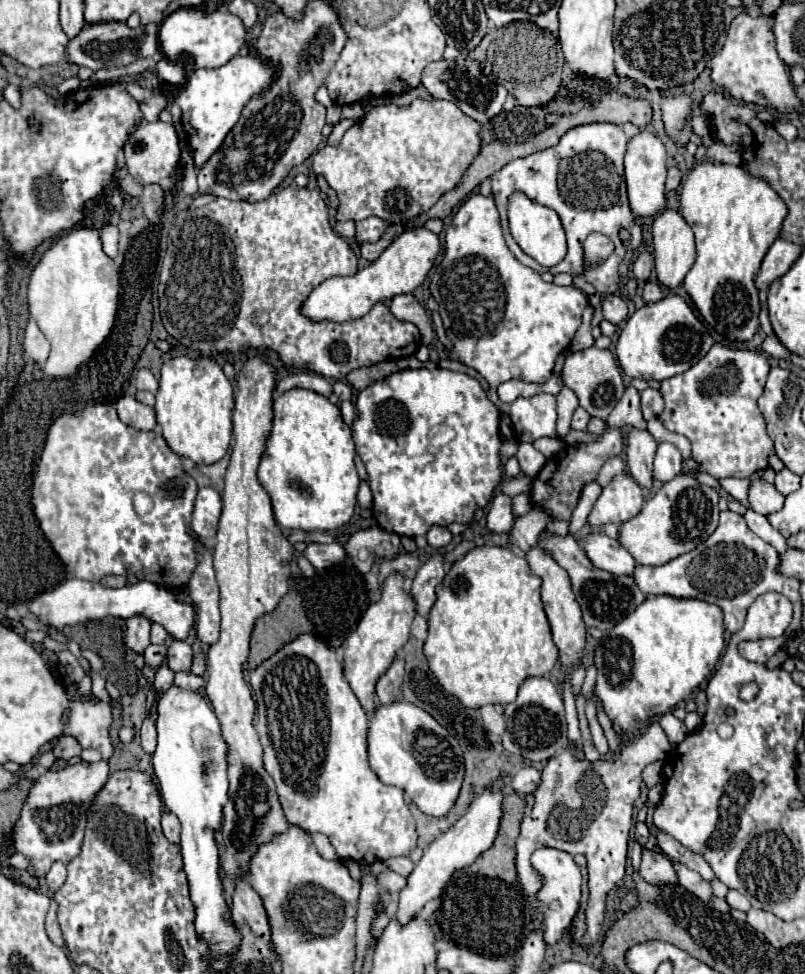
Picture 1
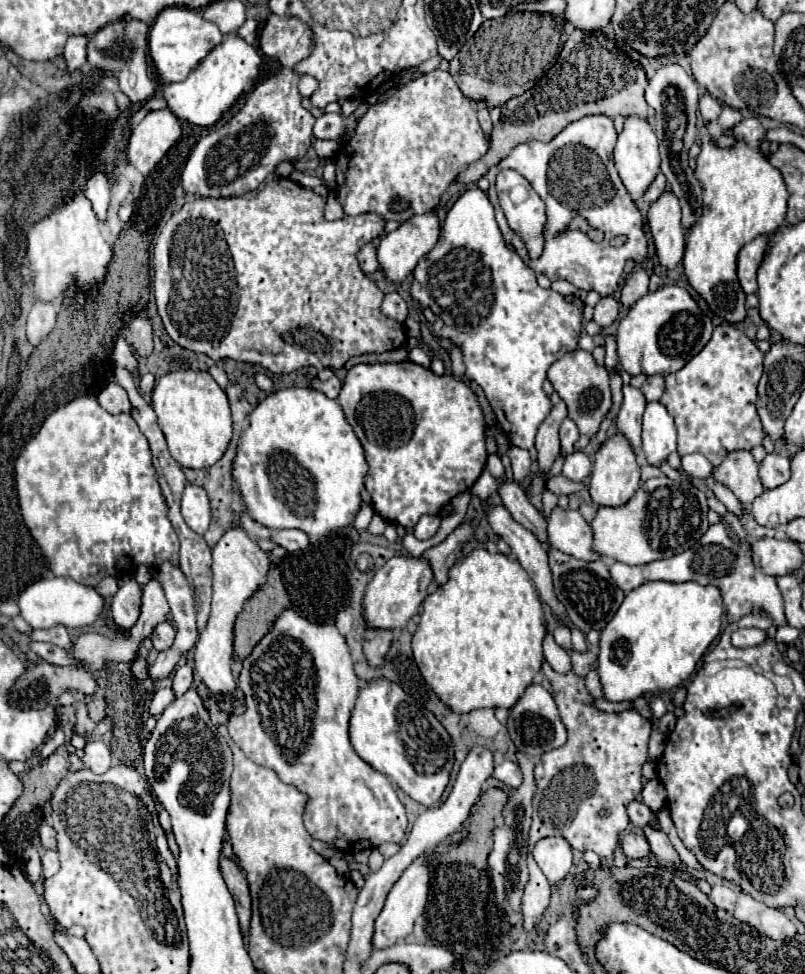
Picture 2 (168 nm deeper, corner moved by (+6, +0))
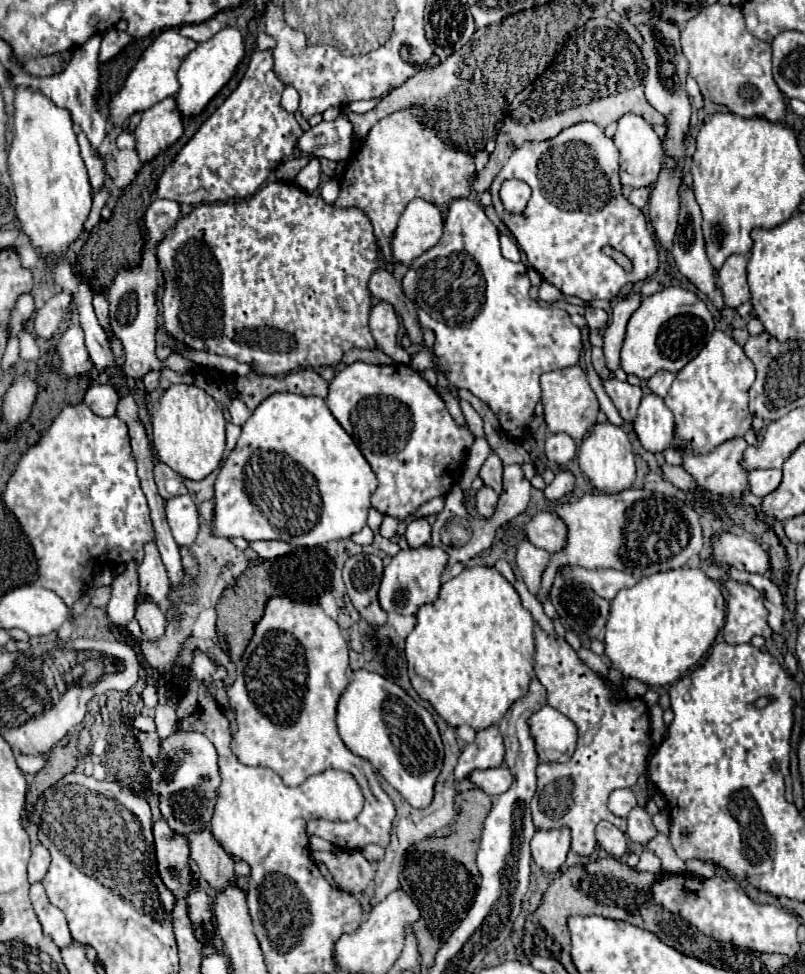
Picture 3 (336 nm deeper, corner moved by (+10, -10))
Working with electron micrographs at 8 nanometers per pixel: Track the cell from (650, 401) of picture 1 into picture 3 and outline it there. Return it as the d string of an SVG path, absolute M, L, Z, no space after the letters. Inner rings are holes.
M660 370L660 372L656 372L656 374L648 380L648 388L650 388L652 394L664 398L674 378L676 378L676 376L674 376L672 372L664 372L664 370Z

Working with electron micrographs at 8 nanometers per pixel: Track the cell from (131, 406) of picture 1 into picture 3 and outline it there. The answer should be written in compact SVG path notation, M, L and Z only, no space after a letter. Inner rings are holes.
M100 384L100 386L90 386L86 396L84 396L84 404L98 416L102 418L110 418L116 414L116 402L118 402L118 394L116 390L112 390L112 386L108 384Z

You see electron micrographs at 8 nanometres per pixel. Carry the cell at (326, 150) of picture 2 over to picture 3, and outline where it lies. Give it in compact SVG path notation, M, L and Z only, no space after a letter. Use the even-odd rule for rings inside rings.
M312 158L308 162L308 166L296 176L296 184L306 190L306 192L314 192L320 184L320 160Z

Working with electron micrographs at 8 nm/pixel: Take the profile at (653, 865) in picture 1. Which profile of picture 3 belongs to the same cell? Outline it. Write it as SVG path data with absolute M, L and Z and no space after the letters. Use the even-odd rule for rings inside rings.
M600 822L596 828L596 840L598 844L608 852L608 856L620 860L622 856L628 854L628 844L626 844L626 836L612 826L610 822Z

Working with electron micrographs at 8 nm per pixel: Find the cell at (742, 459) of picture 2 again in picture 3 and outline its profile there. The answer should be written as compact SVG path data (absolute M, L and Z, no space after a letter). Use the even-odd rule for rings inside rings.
M734 438L724 444L720 444L714 452L704 454L704 456L692 456L688 450L682 450L684 456L684 468L696 478L698 486L704 490L710 490L716 496L724 498L742 498L746 488L748 488L748 470L744 470L742 460L744 460L744 450L748 448L744 438Z

